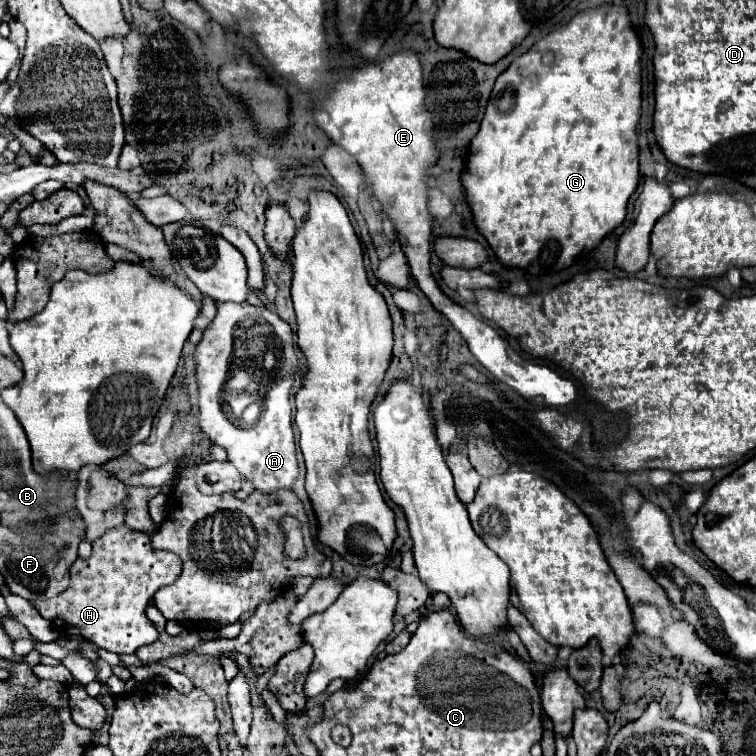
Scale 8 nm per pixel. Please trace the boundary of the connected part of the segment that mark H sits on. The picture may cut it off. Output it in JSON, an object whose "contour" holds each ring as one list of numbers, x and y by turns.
{"contour":[[120,524,92,542,90,558,76,558,70,568,70,586,60,596,30,604,58,630,66,630,66,636,82,636,108,652,134,654,136,648,156,642,158,632,146,618,146,606,154,592,172,584,180,572,182,560,176,554,154,550,150,534]]}

